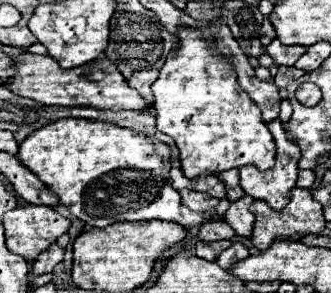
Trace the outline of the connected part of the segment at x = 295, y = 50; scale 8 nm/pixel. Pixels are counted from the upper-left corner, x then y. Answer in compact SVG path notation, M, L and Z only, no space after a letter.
M273 39L269 45L267 45L267 53L273 57L275 65L295 65L295 61L305 53L307 49L301 47L301 45L281 45L277 39Z

